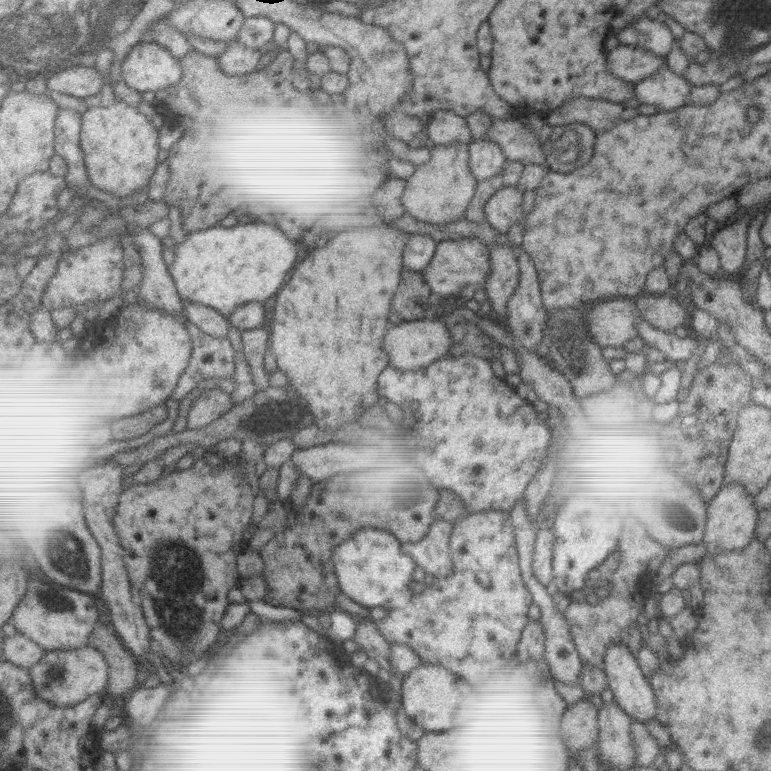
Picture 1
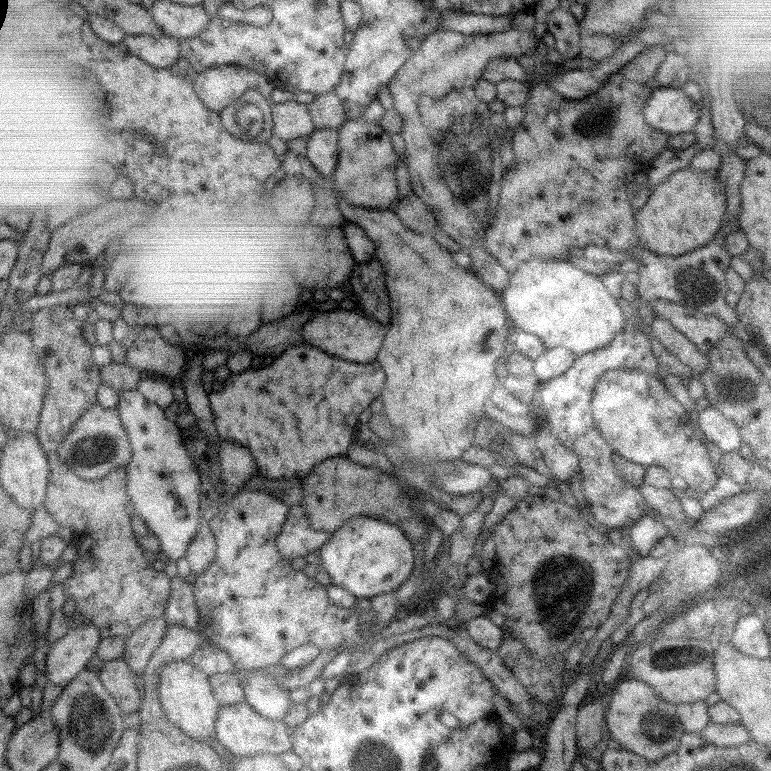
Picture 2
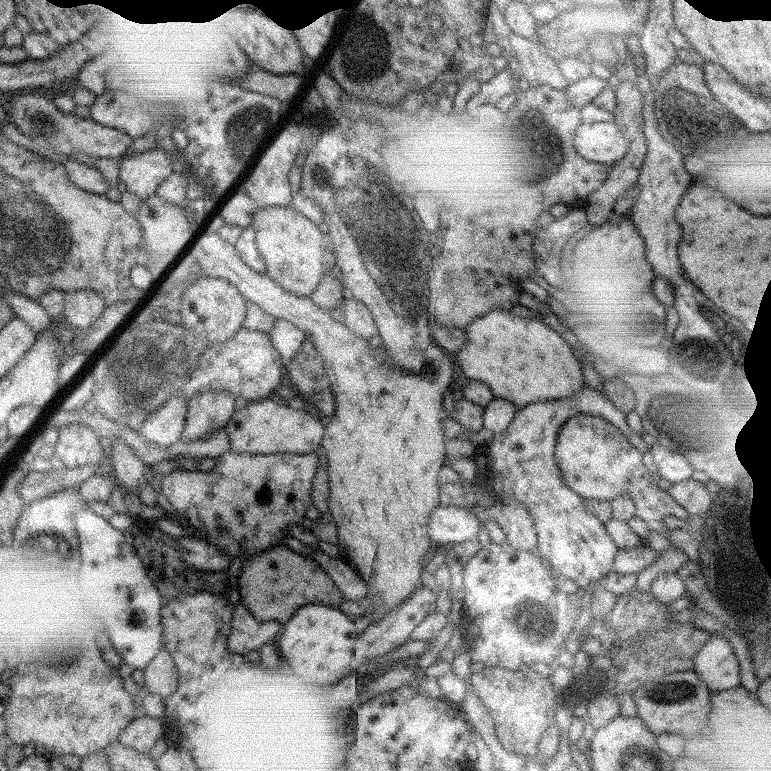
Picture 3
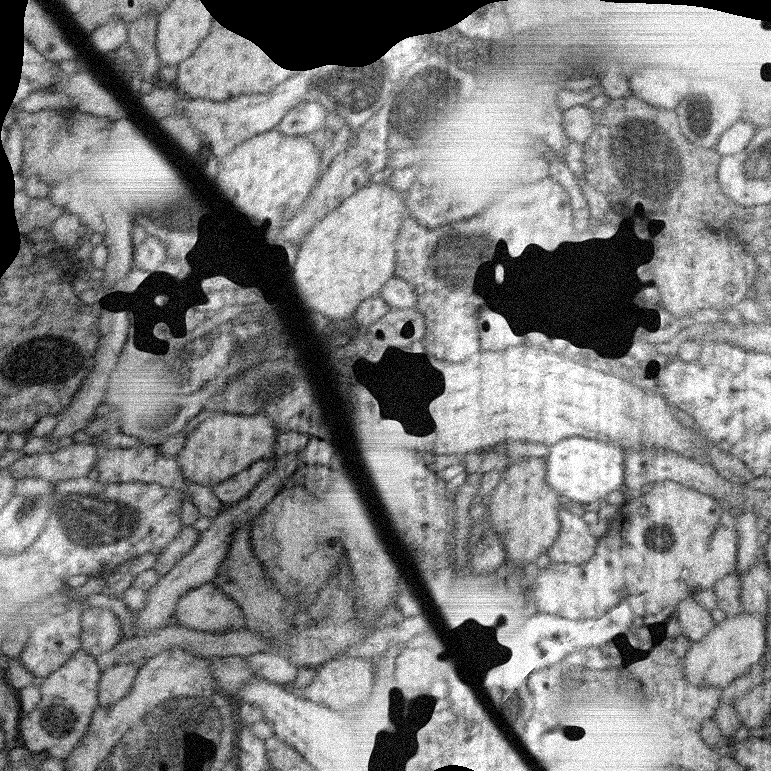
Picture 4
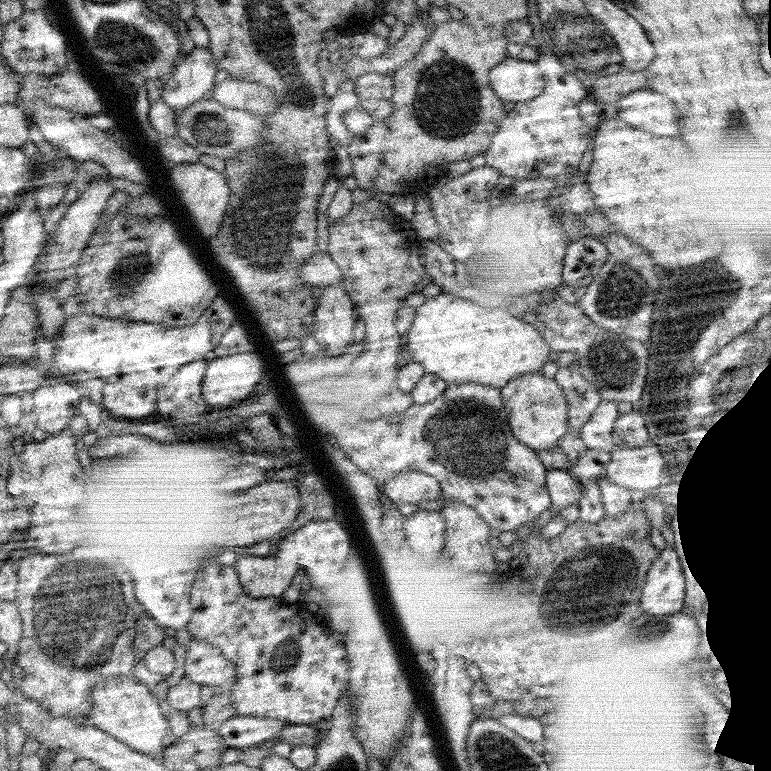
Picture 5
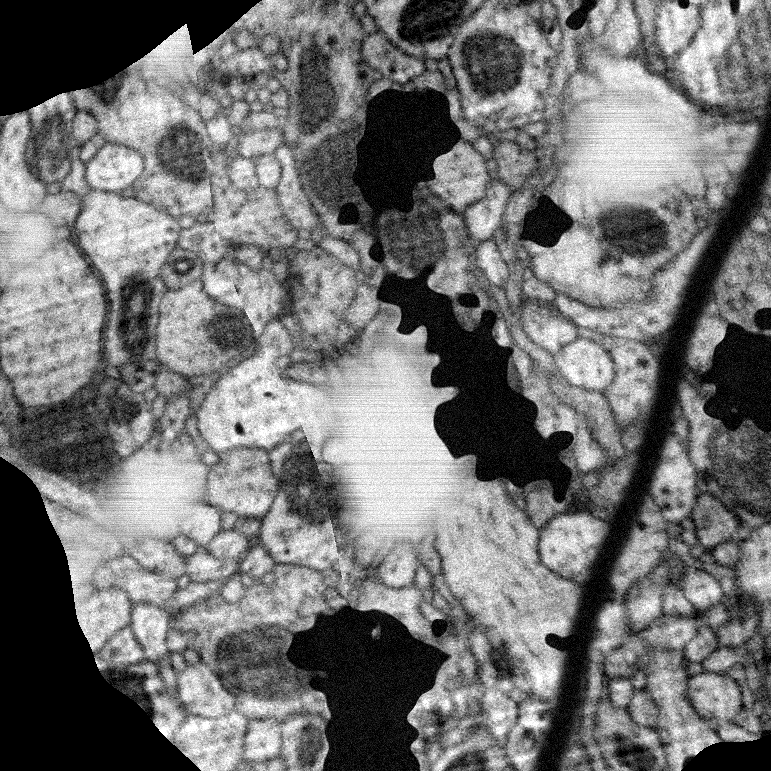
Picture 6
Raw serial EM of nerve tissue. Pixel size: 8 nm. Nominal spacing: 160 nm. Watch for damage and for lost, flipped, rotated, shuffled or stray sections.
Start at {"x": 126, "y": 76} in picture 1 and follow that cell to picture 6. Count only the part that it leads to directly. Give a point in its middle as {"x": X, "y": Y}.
{"x": 113, "y": 168}

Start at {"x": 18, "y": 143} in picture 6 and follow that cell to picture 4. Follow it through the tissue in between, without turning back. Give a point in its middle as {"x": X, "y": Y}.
{"x": 112, "y": 35}

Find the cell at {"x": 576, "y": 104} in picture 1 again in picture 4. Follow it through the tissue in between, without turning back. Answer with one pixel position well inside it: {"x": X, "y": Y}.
{"x": 205, "y": 608}

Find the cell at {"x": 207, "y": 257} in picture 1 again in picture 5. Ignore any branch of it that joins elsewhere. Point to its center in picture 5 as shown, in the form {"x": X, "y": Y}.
{"x": 461, "y": 341}

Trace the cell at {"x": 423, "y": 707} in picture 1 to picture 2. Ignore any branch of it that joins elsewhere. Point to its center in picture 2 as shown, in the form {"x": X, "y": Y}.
{"x": 262, "y": 694}

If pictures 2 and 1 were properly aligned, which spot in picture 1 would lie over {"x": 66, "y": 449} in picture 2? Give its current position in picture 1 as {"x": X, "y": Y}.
{"x": 687, "y": 507}

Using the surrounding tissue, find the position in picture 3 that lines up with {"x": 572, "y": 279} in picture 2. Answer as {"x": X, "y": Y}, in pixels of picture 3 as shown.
{"x": 516, "y": 321}

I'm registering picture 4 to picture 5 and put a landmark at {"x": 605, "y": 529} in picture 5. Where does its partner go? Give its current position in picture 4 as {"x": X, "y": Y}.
{"x": 588, "y": 139}

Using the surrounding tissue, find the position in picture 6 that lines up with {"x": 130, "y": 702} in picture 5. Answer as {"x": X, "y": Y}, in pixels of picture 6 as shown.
{"x": 751, "y": 570}

